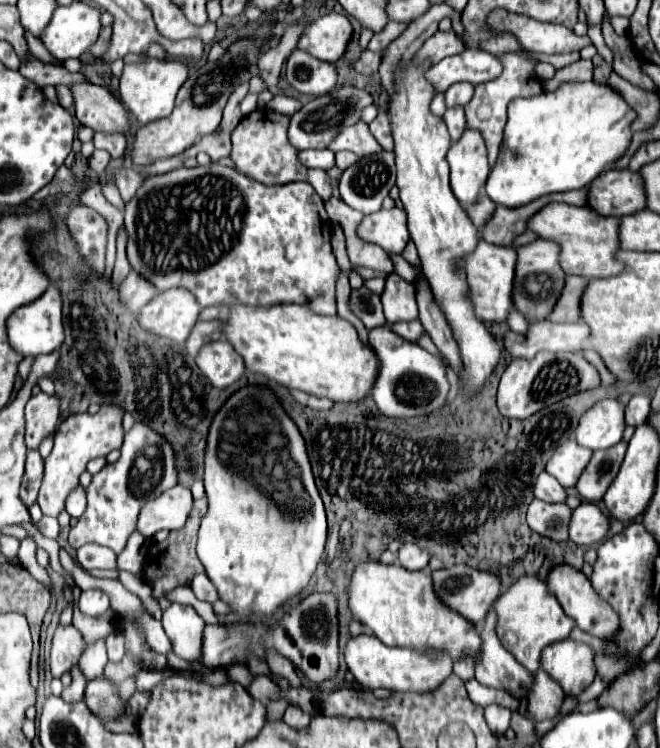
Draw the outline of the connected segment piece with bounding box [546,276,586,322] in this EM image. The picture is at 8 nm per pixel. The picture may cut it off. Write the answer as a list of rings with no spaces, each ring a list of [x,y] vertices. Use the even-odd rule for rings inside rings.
[[[566,276],[564,290],[556,302],[556,310],[546,318],[550,322],[580,322],[580,296],[586,280],[580,276]]]

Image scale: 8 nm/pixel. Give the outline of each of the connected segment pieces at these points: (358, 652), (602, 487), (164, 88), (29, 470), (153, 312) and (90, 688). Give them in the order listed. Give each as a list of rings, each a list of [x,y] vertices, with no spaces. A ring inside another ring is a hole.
[[[364,632],[346,644],[346,664],[348,670],[364,688],[386,688],[392,692],[432,692],[450,674],[452,662],[446,654],[416,654],[404,648],[390,648],[382,644],[374,634]]]
[[[622,440],[608,450],[596,450],[592,454],[592,460],[588,462],[586,470],[582,472],[582,476],[576,484],[582,498],[598,500],[604,496],[604,492],[608,490],[608,486],[612,484],[612,480],[618,474],[626,448],[628,448],[628,442]]]
[[[146,58],[144,62],[126,64],[120,78],[120,96],[138,124],[166,118],[174,110],[174,98],[188,78],[188,64],[180,58]]]
[[[28,450],[26,454],[26,472],[20,484],[20,500],[30,506],[38,498],[38,488],[44,474],[44,460],[38,450]]]
[[[164,290],[140,310],[138,320],[148,332],[182,344],[194,328],[198,314],[200,306],[190,290]]]
[[[94,678],[86,684],[84,702],[100,720],[122,718],[128,710],[128,702],[120,698],[118,688],[106,678]]]

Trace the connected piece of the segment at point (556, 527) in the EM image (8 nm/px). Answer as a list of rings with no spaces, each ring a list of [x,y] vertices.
[[[538,498],[528,506],[528,526],[556,542],[568,540],[568,518],[572,516],[572,508],[568,504],[548,504]]]

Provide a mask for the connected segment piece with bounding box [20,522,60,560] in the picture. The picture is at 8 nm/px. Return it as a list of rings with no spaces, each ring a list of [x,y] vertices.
[[[24,522],[24,524],[20,524],[34,540],[36,540],[36,544],[40,546],[40,548],[44,548],[48,554],[50,554],[50,560],[54,560],[54,558],[58,558],[58,550],[60,550],[60,546],[58,546],[58,542],[56,540],[52,540],[52,538],[46,538],[46,536],[42,536],[36,528],[34,528],[34,524],[32,522]]]

